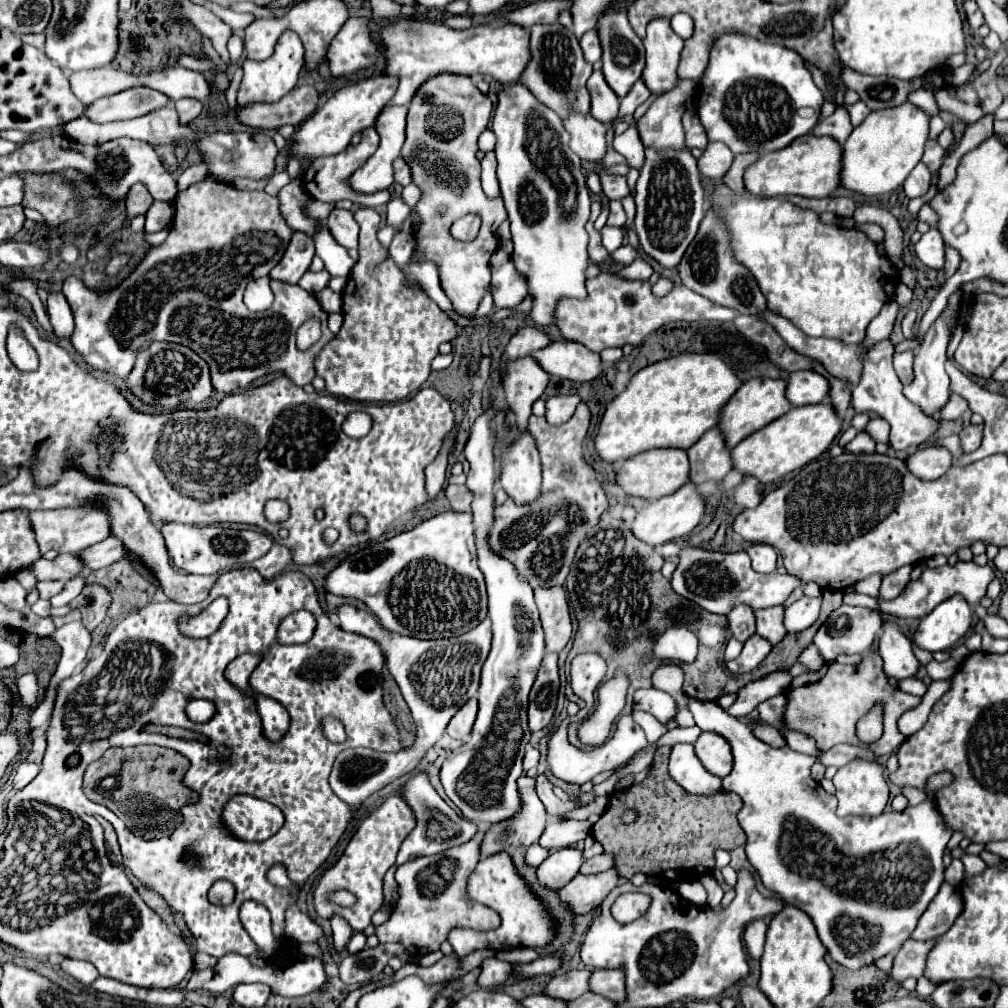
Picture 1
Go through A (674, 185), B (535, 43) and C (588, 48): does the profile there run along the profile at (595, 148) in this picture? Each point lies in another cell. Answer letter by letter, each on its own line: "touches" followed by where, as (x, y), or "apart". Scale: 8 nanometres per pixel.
A: apart
B: touches (575, 110)
C: apart

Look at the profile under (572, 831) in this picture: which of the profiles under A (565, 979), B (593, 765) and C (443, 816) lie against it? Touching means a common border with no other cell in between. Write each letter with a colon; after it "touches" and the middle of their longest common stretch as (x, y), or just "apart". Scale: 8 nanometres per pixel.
A: apart
B: apart
C: apart

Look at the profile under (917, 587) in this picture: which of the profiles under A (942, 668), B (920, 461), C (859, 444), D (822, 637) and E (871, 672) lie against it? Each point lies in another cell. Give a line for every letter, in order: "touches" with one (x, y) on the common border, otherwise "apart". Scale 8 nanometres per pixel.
A: apart
B: apart
C: apart
D: touches (881, 613)
E: apart

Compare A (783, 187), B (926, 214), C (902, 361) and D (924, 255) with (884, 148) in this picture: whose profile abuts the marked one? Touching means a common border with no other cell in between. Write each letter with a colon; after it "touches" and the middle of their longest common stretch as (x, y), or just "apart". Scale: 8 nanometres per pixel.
A: touches (841, 165)
B: apart
C: apart
D: apart

